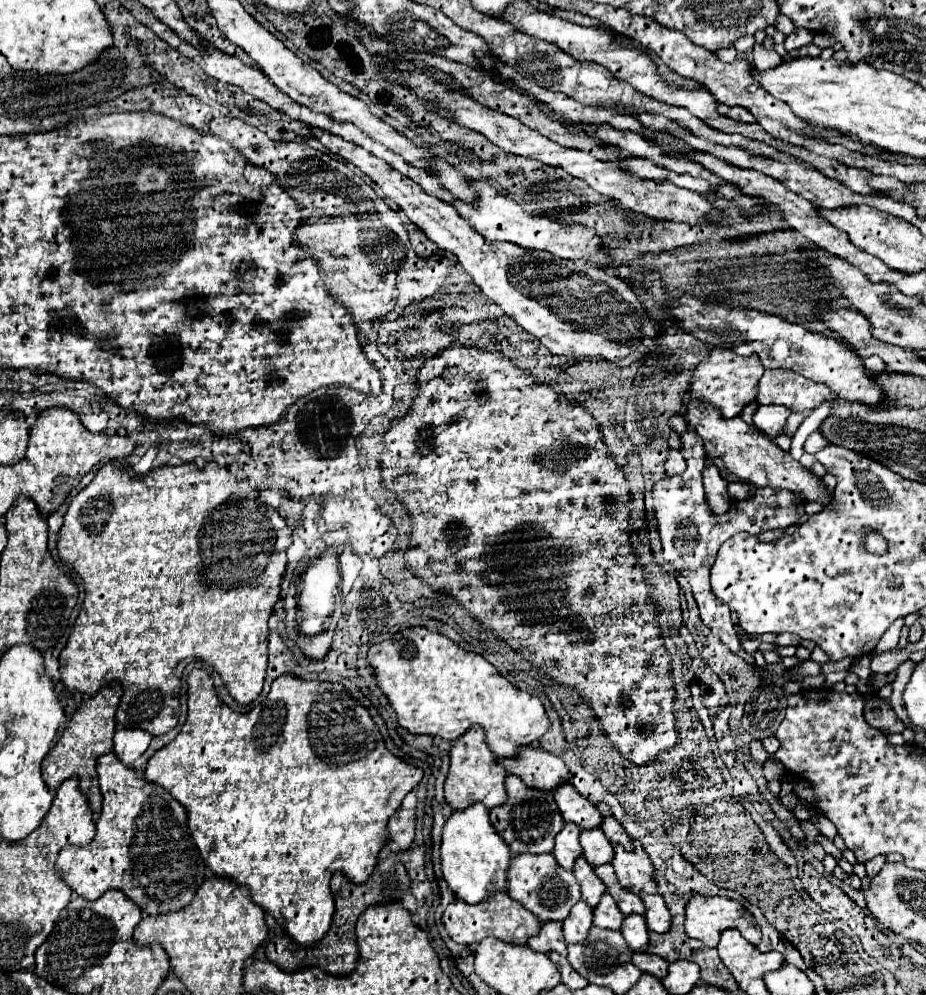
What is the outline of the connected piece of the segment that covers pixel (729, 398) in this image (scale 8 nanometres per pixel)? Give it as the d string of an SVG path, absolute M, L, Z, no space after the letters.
M714 349L694 371L696 381L690 385L690 397L704 399L722 411L725 419L736 417L748 403L754 403L758 377L762 377L764 367L758 357L738 357L728 349Z

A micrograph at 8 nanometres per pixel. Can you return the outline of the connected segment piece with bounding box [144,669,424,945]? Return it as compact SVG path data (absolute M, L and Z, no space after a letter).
M194 669L188 677L188 717L186 723L182 725L182 731L162 749L158 749L146 767L146 779L152 783L162 785L164 789L168 789L188 811L188 827L192 831L192 837L200 849L202 859L206 861L206 865L220 877L230 877L234 879L238 885L246 885L252 893L252 901L256 901L262 909L270 911L274 915L274 919L286 929L286 933L302 943L302 945L312 945L316 941L320 941L326 931L330 929L330 921L334 915L334 897L330 893L330 877L336 871L342 871L344 875L350 877L350 881L354 883L364 883L376 863L378 863L378 853L380 849L386 845L388 841L388 833L386 833L386 821L396 813L396 809L400 807L402 799L420 783L424 771L420 767L408 765L402 759L398 759L396 755L392 755L386 745L384 745L384 737L380 735L374 719L370 717L368 709L356 701L344 685L340 683L326 683L326 681L304 681L292 673L284 673L282 677L278 677L272 683L272 689L268 693L268 697L256 705L254 709L250 709L248 713L236 713L234 709L230 709L216 693L214 681L210 677L210 673L206 669Z

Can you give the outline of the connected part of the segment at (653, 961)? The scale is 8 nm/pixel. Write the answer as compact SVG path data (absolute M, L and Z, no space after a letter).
M634 953L632 955L632 963L642 969L644 973L650 973L658 979L664 979L666 973L668 973L668 963L658 957L658 955L650 955L650 953Z

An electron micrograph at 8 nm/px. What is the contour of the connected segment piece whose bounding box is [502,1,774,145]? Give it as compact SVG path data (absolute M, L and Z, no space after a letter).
M512 1L510 9L506 9L506 13L502 13L502 21L514 25L514 29L518 29L520 33L526 33L526 35L532 35L532 37L538 37L538 39L544 39L544 41L550 41L550 43L558 45L564 53L572 55L578 61L592 61L592 63L604 65L606 69L610 69L610 73L614 73L614 77L630 83L636 91L640 91L648 97L654 97L654 99L658 99L662 103L668 103L668 105L686 107L692 115L702 119L712 129L718 129L722 133L740 133L744 137L764 141L768 145L770 145L770 139L774 139L758 123L746 125L746 123L740 123L740 121L734 121L734 119L728 119L728 117L720 115L716 99L706 87L678 89L676 85L668 85L666 81L662 81L662 77L658 77L658 65L648 57L648 53L640 51L640 49L626 49L624 45L620 45L620 37L614 31L596 29L596 27L580 27L572 21L562 19L562 17L554 17L548 11L534 9L528 1Z

